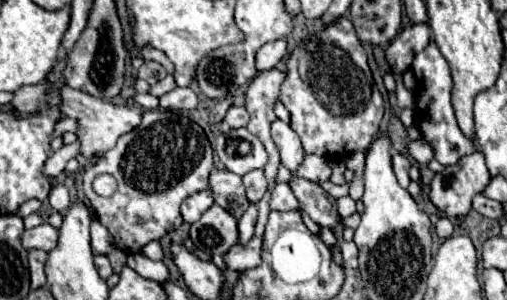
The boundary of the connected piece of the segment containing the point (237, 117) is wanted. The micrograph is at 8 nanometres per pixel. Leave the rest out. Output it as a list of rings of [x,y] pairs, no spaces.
[[[229,107],[225,121],[229,123],[231,129],[239,129],[239,127],[245,127],[249,123],[249,113],[245,107]]]

